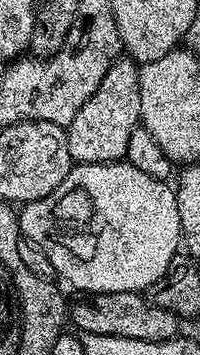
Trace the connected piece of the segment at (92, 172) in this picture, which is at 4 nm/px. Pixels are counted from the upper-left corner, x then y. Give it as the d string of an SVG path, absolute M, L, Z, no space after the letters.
M125 159L78 163L71 168L64 183L52 191L52 195L44 195L44 199L28 201L21 206L18 225L23 238L36 243L40 251L48 255L48 263L52 263L55 274L72 288L78 289L74 291L142 293L156 284L164 271L168 271L168 263L179 256L182 245L180 211L176 207L174 189L168 186L166 181L144 175L144 171L132 167Z

